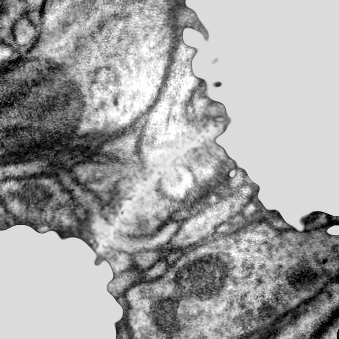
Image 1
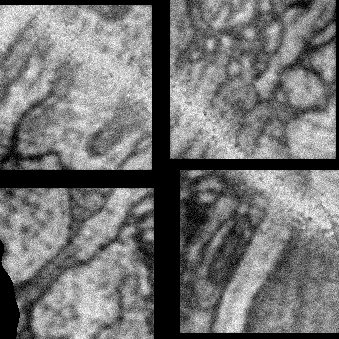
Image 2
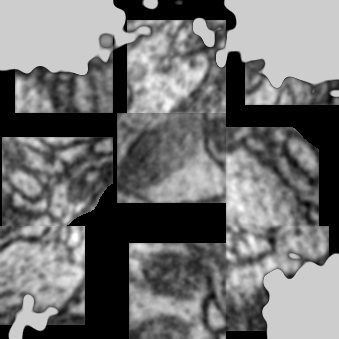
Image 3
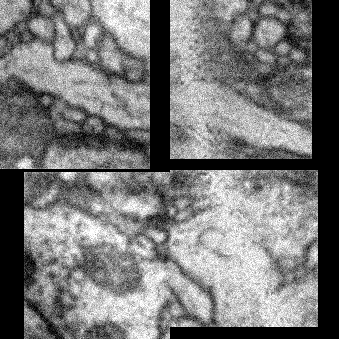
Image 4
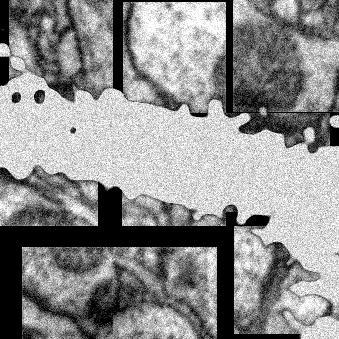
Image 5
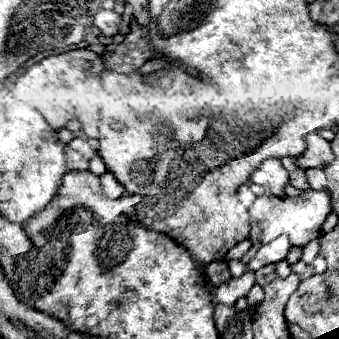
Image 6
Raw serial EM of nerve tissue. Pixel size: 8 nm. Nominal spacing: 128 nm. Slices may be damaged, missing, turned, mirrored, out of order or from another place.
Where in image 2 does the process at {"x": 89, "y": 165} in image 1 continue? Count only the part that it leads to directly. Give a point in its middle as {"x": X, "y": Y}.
{"x": 253, "y": 123}

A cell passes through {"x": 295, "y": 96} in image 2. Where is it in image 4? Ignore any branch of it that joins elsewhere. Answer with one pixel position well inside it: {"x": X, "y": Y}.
{"x": 113, "y": 60}

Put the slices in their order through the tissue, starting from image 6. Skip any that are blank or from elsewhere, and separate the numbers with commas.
6, 3, 5, 1, 2, 4

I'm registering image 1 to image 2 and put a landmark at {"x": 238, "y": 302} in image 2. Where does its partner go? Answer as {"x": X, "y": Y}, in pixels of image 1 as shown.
{"x": 23, "y": 166}

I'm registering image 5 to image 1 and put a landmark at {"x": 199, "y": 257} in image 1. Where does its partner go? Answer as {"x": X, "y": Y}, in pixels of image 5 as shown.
{"x": 39, "y": 209}

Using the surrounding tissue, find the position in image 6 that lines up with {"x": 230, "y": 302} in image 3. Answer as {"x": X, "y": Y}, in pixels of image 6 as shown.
{"x": 199, "y": 180}

